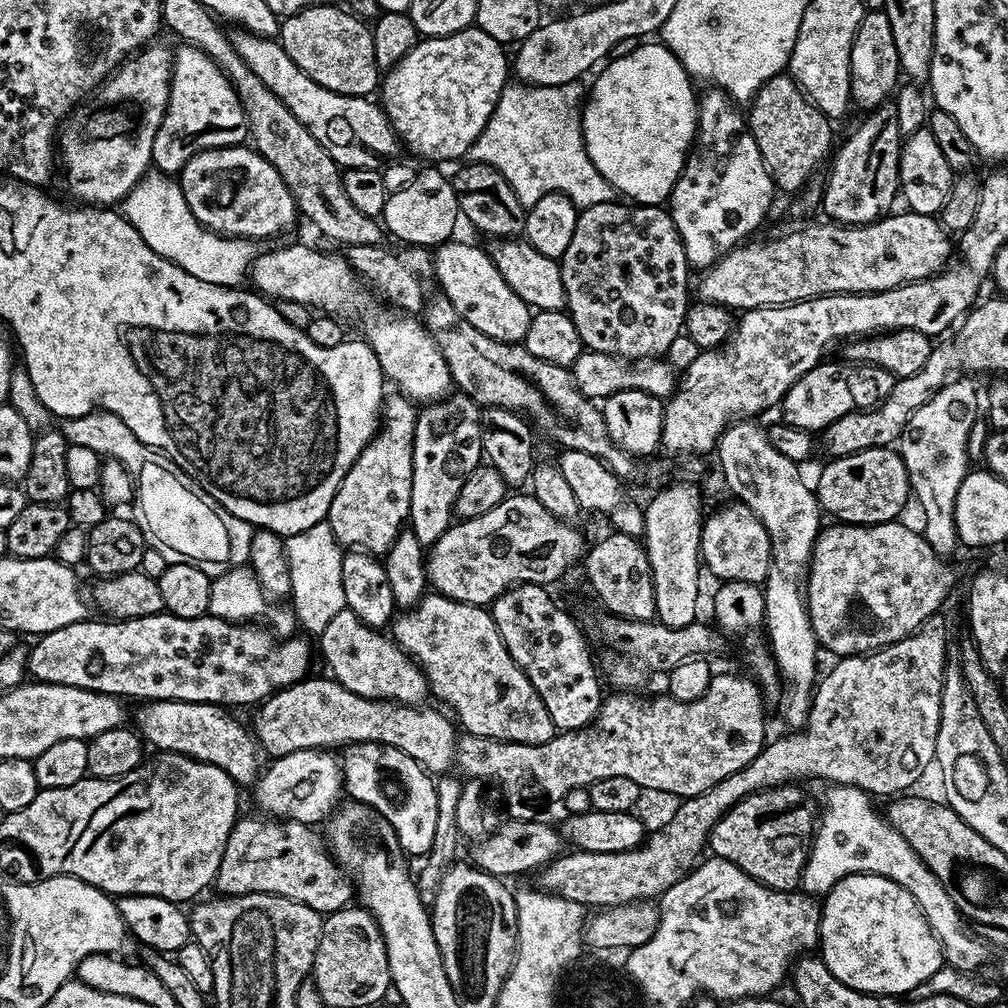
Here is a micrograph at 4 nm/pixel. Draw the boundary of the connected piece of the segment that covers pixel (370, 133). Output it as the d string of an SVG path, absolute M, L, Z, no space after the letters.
M236 30L231 33L234 50L266 82L266 86L277 98L314 134L316 141L324 147L326 154L334 158L341 169L374 168L379 169L383 160L388 160L402 145L396 139L396 132L388 121L383 107L375 99L367 96L347 96L334 94L334 90L326 90L326 86L318 86L314 78L302 74L298 66L294 66L294 58L286 54L279 39L271 36L256 36L252 32Z

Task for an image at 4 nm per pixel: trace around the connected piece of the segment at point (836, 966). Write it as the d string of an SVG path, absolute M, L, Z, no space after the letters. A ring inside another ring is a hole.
M847 875L846 878L840 879L829 892L825 893L821 905L820 942L818 945L821 960L823 960L830 972L834 974L843 985L850 986L851 989L878 997L891 996L898 998L906 996L912 988L916 988L916 986L920 985L924 980L928 980L934 972L938 971L938 969L944 965L944 952L941 950L941 944L938 942L934 933L928 934L929 930L926 930L928 926L924 926L926 920L920 920L920 918L918 918L920 913L917 904L914 902L914 898L910 897L910 892L903 890L902 886L899 886L899 884L892 879L888 879L882 875Z

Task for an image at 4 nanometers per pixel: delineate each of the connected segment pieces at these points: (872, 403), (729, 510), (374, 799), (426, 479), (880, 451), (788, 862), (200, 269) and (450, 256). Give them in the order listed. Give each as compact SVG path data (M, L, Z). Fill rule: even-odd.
M821 362L814 370L802 374L802 378L794 382L794 386L790 386L782 401L783 419L787 423L813 434L819 433L826 426L830 426L830 422L842 418L842 414L850 414L861 408L877 407L892 392L892 387L897 382L897 377L892 373L872 364L853 366L848 362L828 363Z
M731 502L725 508L705 519L700 530L700 558L705 569L708 568L717 576L717 581L750 582L763 585L768 576L768 567L772 561L770 538L766 534L766 526L760 519L739 502Z
M349 744L343 752L342 771L347 795L352 795L360 804L373 812L379 812L387 820L389 829L398 838L401 853L409 852L412 856L424 858L431 850L438 815L436 781L428 769L422 767L414 758L410 758L410 754L402 754L402 750L385 744ZM387 776L393 776L408 791L404 804L391 804L387 794L380 789L379 780L384 780Z
M449 394L442 400L421 407L416 413L414 426L414 442L412 443L412 485L410 486L410 510L406 521L407 527L418 538L422 546L431 546L446 534L446 530L454 523L453 508L458 498L458 492L465 485L470 474L485 459L482 446L482 428L480 413L482 409L463 394Z
M895 447L871 448L849 456L838 456L827 462L829 464L821 470L820 477L814 483L814 491L821 509L827 515L829 512L833 521L841 524L884 524L888 520L896 520L904 503L910 500L908 470Z
M795 783L764 788L742 798L712 827L711 851L734 862L750 878L774 890L793 891L801 883L818 823L818 808Z
M149 170L144 173L135 186L128 192L122 201L122 214L142 234L142 242L154 250L162 258L174 262L186 274L194 274L194 278L202 278L202 282L217 284L223 288L235 288L241 283L240 279L245 279L253 260L258 255L258 244L254 240L243 238L229 238L220 235L219 232L212 232L204 227L194 218L190 206L186 206L186 198L182 194L179 183L169 173L159 170Z
M453 238L437 247L433 253L434 280L439 291L450 302L454 302L454 310L470 322L482 334L490 338L498 338L511 344L523 341L526 330L534 315L510 286L506 286L506 278L498 274L498 266L494 266L491 255L472 244L463 244L459 238Z

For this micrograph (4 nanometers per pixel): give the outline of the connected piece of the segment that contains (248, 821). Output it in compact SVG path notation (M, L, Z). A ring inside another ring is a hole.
M262 814L239 817L227 839L214 881L215 891L225 896L270 893L304 904L321 916L347 907L354 896L351 879L340 871L333 855L320 844L310 824L281 820Z

